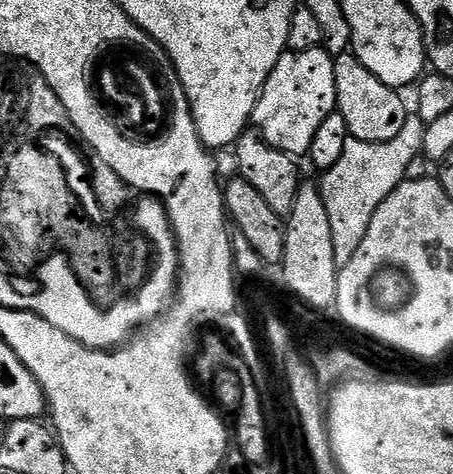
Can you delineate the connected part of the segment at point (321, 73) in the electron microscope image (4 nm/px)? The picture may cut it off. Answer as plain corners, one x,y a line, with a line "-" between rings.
322,46
304,52
286,51
273,66
273,74
265,82
257,106
251,115
251,124
269,146
296,158
315,144
323,123
336,111
335,57

